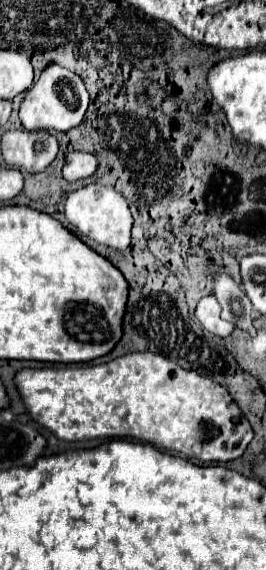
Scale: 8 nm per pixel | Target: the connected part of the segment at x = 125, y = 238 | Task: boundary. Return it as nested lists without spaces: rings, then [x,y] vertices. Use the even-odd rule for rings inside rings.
[[[89,184],[77,192],[71,192],[65,202],[65,216],[67,220],[87,238],[105,244],[115,250],[125,250],[131,244],[131,228],[133,228],[133,216],[129,212],[129,206],[125,198],[109,186],[101,184]]]

